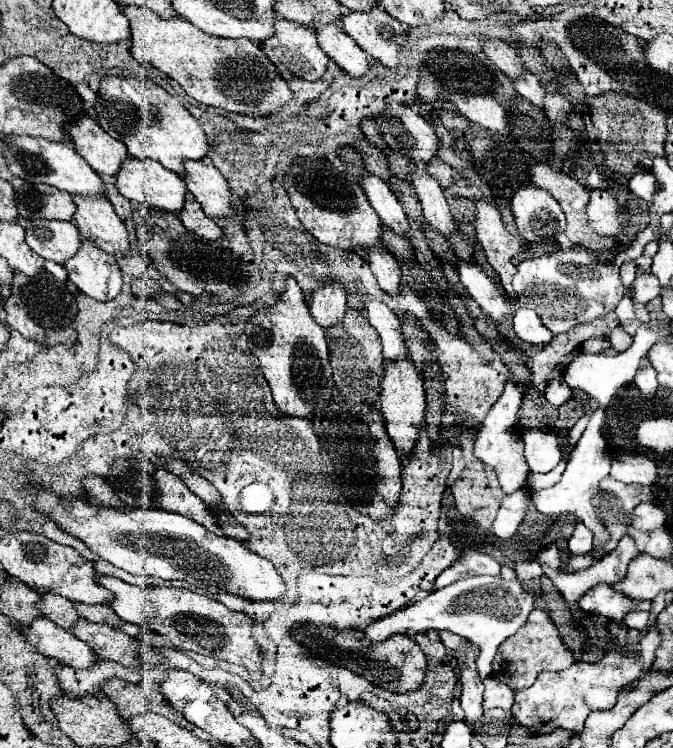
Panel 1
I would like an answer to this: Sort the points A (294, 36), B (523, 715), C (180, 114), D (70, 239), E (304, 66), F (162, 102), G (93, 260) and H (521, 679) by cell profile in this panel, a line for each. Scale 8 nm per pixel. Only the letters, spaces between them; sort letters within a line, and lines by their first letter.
A E
B
C F
D
G
H

